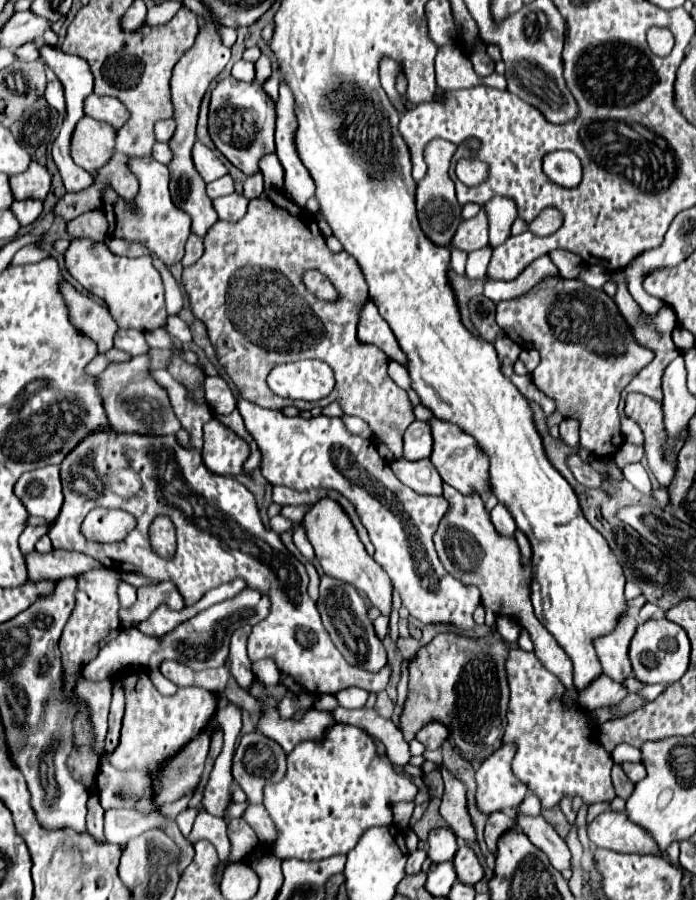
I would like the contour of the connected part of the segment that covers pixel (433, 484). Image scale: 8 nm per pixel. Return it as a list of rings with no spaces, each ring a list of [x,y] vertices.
[[[397,459],[395,463],[391,463],[391,469],[403,485],[411,487],[419,495],[441,495],[443,491],[441,489],[443,481],[429,459],[421,461]]]

